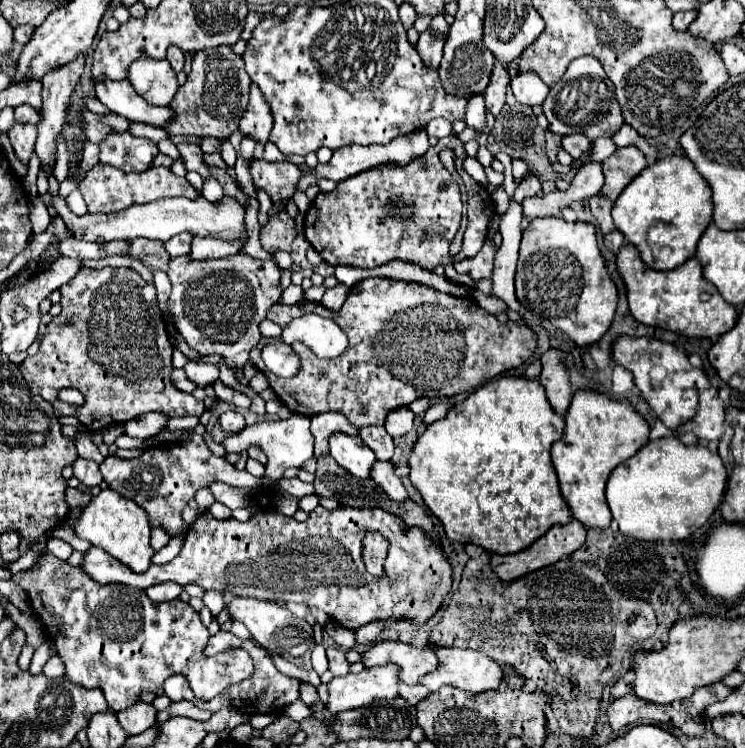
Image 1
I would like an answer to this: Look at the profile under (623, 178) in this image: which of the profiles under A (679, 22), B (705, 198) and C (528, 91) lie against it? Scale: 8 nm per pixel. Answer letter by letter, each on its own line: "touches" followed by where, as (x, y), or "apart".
A: apart
B: touches (629, 183)
C: apart

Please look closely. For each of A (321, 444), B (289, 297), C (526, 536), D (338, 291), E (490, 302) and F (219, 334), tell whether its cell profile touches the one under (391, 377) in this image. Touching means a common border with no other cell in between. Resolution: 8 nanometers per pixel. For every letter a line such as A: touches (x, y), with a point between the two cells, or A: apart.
A: touches (338, 412)
B: touches (291, 304)
C: touches (486, 383)
D: touches (341, 306)
E: touches (482, 307)
F: touches (270, 307)

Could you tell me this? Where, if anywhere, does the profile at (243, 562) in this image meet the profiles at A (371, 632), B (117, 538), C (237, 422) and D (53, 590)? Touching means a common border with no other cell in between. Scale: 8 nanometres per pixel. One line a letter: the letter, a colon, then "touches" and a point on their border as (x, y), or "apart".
A: touches (369, 623)
B: touches (120, 561)
C: apart
D: touches (101, 584)

